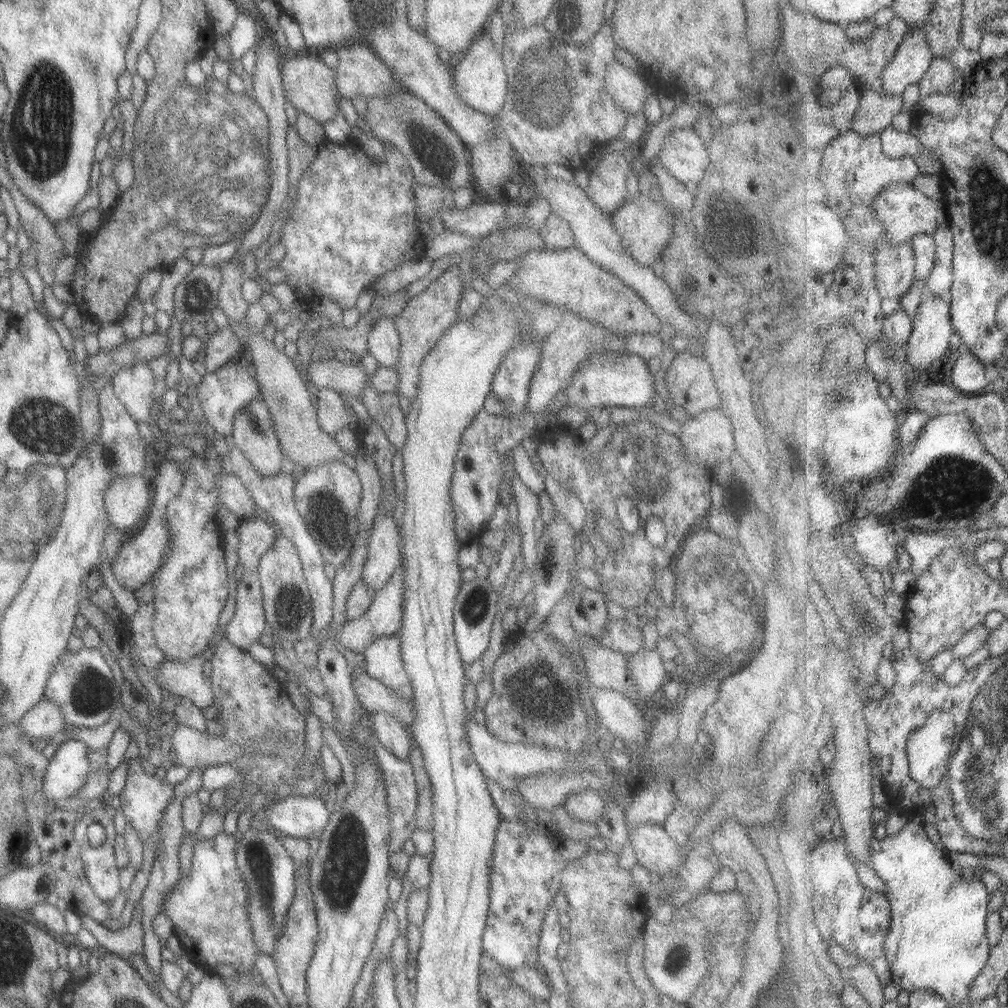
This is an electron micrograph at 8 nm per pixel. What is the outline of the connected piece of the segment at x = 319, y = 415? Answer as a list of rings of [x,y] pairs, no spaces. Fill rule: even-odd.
[[[328,388],[315,389],[317,398],[316,421],[322,432],[333,437],[337,429],[347,427],[349,415],[345,411],[339,393]]]

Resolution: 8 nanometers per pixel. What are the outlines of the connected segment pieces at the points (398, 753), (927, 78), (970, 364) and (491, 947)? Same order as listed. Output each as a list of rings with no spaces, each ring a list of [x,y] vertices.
[[[385,712],[370,715],[372,733],[385,750],[397,758],[407,760],[408,752],[413,746],[408,728]]]
[[[933,58],[929,70],[926,70],[925,76],[918,82],[920,93],[923,97],[931,94],[943,93],[960,76],[959,69],[954,67],[953,63],[947,58]]]
[[[971,351],[964,356],[959,356],[952,367],[953,384],[964,393],[982,394],[982,391],[990,386],[990,383],[987,382],[985,365]]]
[[[500,819],[490,860],[489,904],[481,934],[482,951],[498,964],[498,971],[536,965],[540,924],[552,898],[560,892],[563,850],[562,836],[548,837],[538,830],[527,830],[519,820]]]

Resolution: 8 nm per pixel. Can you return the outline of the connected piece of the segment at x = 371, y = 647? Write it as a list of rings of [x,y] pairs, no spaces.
[[[399,632],[389,637],[381,637],[367,644],[362,653],[365,659],[363,671],[367,677],[377,680],[403,701],[412,700],[411,685],[403,671],[399,645]]]

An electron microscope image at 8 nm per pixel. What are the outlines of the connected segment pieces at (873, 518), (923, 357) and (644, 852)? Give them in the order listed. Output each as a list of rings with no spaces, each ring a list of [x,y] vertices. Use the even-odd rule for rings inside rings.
[[[869,514],[857,519],[856,525],[850,526],[854,549],[861,557],[862,564],[872,566],[879,572],[892,573],[901,545],[892,543],[889,526],[880,525],[877,521],[879,518],[876,515]]]
[[[927,295],[913,318],[914,327],[907,342],[907,360],[913,369],[929,369],[949,350],[956,330],[950,315],[951,303],[941,296]]]
[[[643,824],[629,830],[629,840],[637,864],[659,876],[677,870],[683,859],[680,847],[661,826]]]

